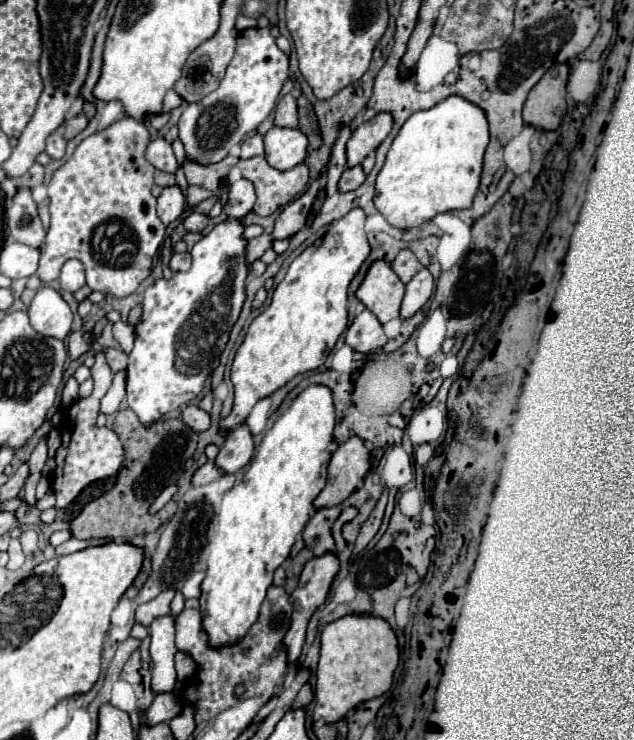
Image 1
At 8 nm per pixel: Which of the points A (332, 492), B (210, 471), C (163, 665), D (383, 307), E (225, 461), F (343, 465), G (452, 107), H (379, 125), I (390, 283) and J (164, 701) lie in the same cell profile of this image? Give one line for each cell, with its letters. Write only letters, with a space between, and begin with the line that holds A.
A F
B
C
D I
E
G
H
J

